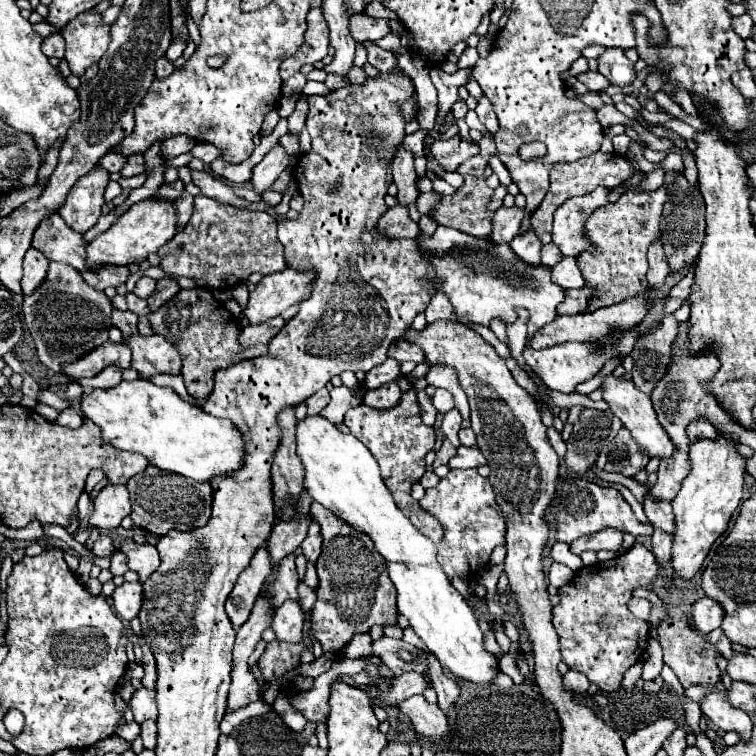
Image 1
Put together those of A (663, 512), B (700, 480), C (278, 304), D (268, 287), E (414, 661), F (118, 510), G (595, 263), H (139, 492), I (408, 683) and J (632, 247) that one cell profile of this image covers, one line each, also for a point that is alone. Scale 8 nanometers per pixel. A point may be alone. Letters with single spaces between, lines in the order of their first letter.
A
B
C D
E
F
G J
H
I

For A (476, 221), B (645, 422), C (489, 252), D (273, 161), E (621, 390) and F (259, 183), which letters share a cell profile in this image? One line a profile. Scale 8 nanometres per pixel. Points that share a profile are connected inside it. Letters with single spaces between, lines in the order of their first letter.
A
B E
C
D F

